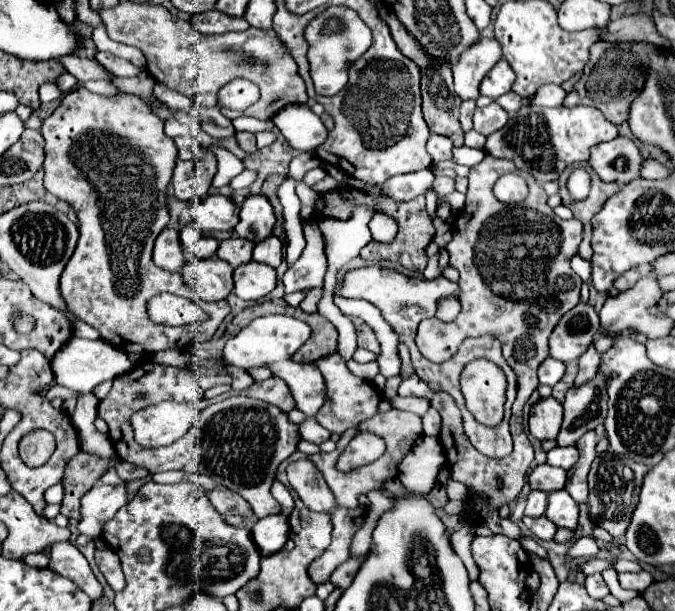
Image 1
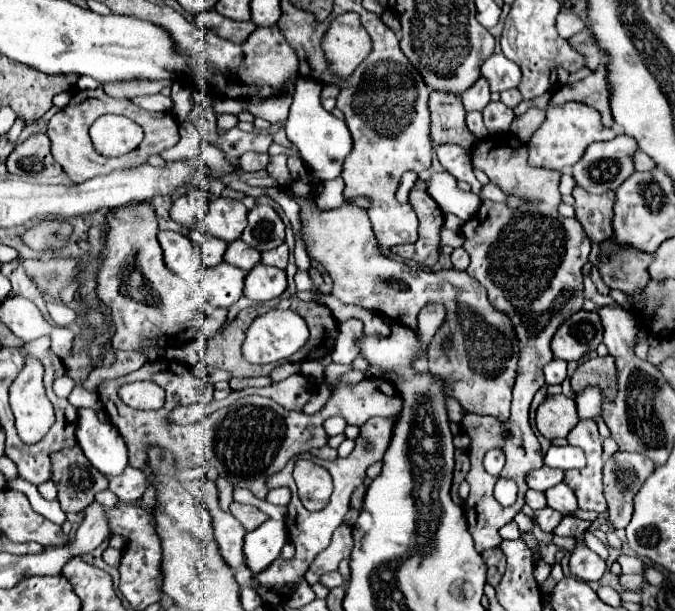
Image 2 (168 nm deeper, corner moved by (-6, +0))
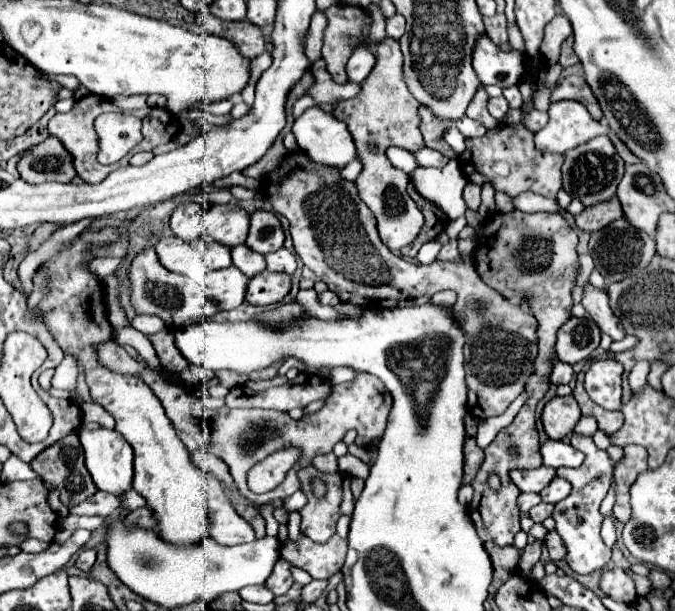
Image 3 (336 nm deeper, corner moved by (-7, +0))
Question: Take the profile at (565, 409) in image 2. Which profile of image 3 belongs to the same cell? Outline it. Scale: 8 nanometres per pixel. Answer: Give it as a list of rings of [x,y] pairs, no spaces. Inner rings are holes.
[[[573,395],[567,397],[553,397],[541,415],[545,433],[549,435],[549,439],[563,439],[565,435],[573,433],[573,427],[577,425],[581,417],[579,405],[573,399]]]

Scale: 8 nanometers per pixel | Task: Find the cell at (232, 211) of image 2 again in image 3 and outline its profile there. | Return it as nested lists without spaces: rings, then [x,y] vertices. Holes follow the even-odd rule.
[[[213,205],[203,215],[203,227],[213,241],[235,247],[247,239],[249,215],[239,205]]]

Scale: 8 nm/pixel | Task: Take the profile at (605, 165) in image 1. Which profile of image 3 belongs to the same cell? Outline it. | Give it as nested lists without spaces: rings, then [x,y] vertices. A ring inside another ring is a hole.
[[[595,137],[583,145],[577,145],[575,149],[569,149],[563,161],[563,189],[573,197],[577,197],[583,205],[595,205],[611,199],[617,191],[617,185],[623,177],[625,163],[623,159],[615,153],[615,147],[609,137]]]

